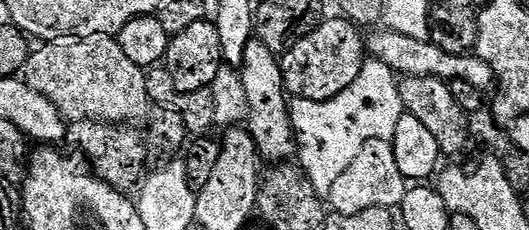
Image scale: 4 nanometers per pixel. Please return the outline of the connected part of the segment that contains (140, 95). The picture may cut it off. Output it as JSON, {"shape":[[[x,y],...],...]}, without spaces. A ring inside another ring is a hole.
{"shape":[[[85,36],[59,42],[44,42],[29,55],[22,79],[38,94],[50,98],[68,122],[98,120],[105,124],[140,122],[150,111],[145,69],[126,58],[119,39]],[[140,120],[140,121],[136,121]]]}

